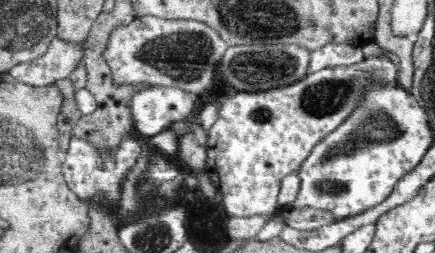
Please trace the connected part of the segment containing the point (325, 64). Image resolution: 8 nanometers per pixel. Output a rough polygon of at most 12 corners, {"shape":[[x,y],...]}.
{"shape":[[328,44],[310,53],[309,73],[351,66],[363,49]]}

